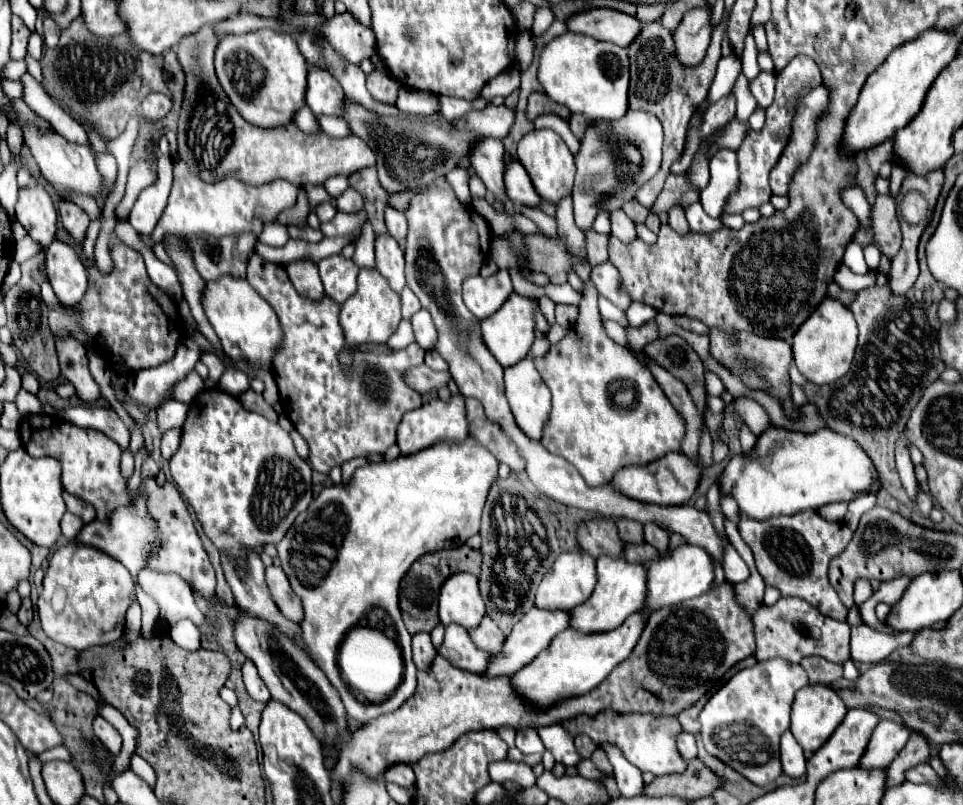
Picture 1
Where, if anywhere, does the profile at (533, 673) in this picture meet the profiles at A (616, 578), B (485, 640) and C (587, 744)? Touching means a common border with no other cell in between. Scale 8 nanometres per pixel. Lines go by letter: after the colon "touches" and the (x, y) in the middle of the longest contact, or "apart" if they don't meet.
A: touches (604, 630)
B: apart
C: apart

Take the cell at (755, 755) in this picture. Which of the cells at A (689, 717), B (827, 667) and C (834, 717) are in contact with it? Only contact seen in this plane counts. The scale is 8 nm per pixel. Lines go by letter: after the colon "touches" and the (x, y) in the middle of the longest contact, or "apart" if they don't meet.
A: touches (699, 713)
B: touches (805, 672)
C: touches (791, 705)

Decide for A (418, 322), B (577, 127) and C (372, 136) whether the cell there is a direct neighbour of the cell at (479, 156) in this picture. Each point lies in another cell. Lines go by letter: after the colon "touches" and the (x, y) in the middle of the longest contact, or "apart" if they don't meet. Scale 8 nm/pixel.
A: apart
B: apart
C: touches (483, 141)

